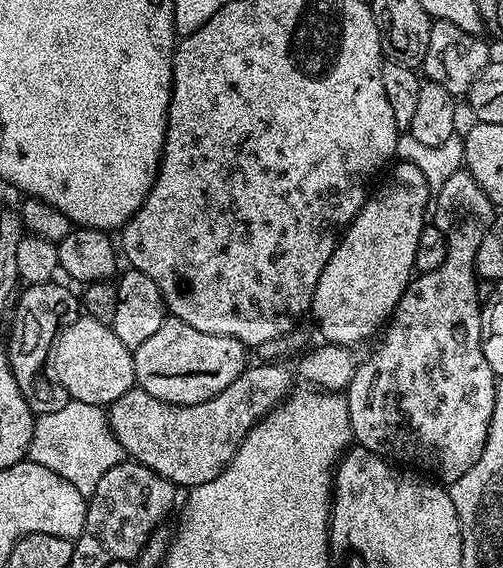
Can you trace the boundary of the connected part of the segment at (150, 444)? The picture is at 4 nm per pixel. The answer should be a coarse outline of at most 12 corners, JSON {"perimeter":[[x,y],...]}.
{"perimeter":[[249,364],[193,405],[133,387],[107,406],[131,460],[171,485],[210,483],[293,392]]}

